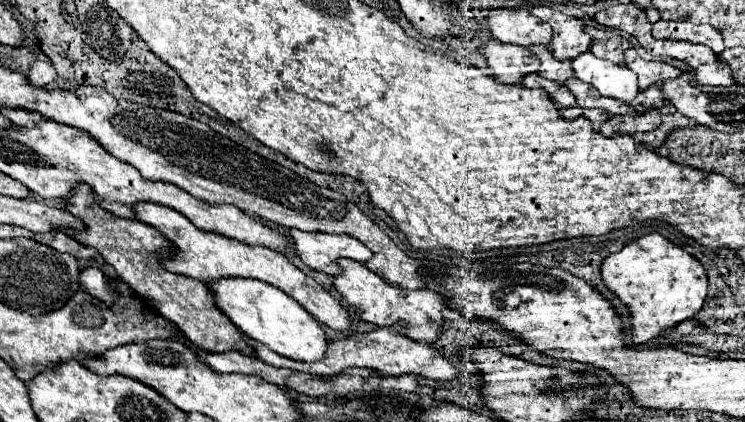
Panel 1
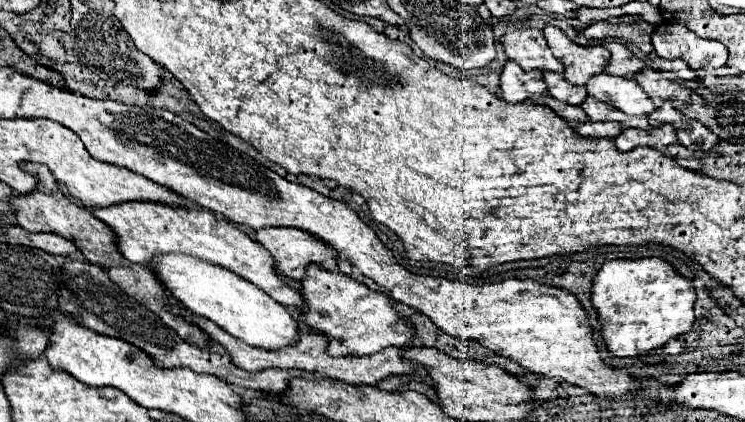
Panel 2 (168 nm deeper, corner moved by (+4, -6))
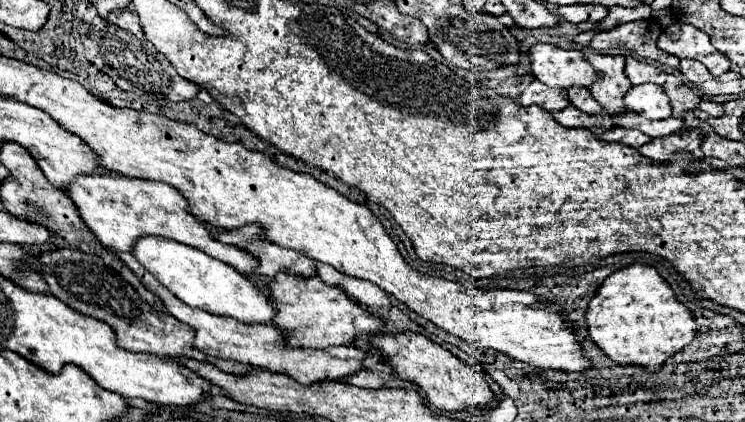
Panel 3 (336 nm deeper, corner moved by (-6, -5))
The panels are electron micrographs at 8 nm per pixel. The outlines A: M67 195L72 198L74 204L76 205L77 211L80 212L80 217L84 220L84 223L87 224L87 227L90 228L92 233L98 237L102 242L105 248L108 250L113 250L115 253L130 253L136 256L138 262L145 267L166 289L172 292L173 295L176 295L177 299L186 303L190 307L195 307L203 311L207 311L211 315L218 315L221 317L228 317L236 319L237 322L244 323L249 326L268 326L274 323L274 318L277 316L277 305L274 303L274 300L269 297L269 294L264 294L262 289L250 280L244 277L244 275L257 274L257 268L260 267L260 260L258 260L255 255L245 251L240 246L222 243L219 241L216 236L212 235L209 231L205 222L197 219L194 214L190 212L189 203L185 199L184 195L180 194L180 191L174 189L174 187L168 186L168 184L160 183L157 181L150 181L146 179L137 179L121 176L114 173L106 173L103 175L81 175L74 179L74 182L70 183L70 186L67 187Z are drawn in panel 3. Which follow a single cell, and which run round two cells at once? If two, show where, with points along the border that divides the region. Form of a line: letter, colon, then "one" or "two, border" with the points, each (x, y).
A: two, border (132, 251), (142, 237), (160, 236), (202, 250), (213, 258), (230, 264), (243, 275)

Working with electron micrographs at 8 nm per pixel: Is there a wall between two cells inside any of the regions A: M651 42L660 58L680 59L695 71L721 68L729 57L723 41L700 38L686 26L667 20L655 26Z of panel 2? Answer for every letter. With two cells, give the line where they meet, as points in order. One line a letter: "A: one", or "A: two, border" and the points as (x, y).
A: one

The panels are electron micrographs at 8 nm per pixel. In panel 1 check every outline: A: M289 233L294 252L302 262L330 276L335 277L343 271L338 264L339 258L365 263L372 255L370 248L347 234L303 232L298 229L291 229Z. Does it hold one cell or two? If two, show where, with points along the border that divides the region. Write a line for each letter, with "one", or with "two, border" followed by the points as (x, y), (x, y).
A: one

